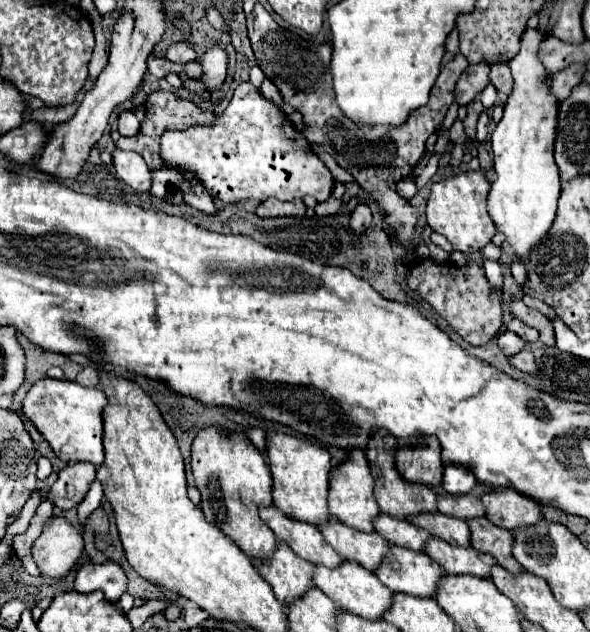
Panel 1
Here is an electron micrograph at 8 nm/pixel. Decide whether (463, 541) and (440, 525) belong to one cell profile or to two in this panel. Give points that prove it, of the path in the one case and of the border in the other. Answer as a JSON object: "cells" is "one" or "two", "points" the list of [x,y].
{"cells":"one","points":[[461,537]]}

